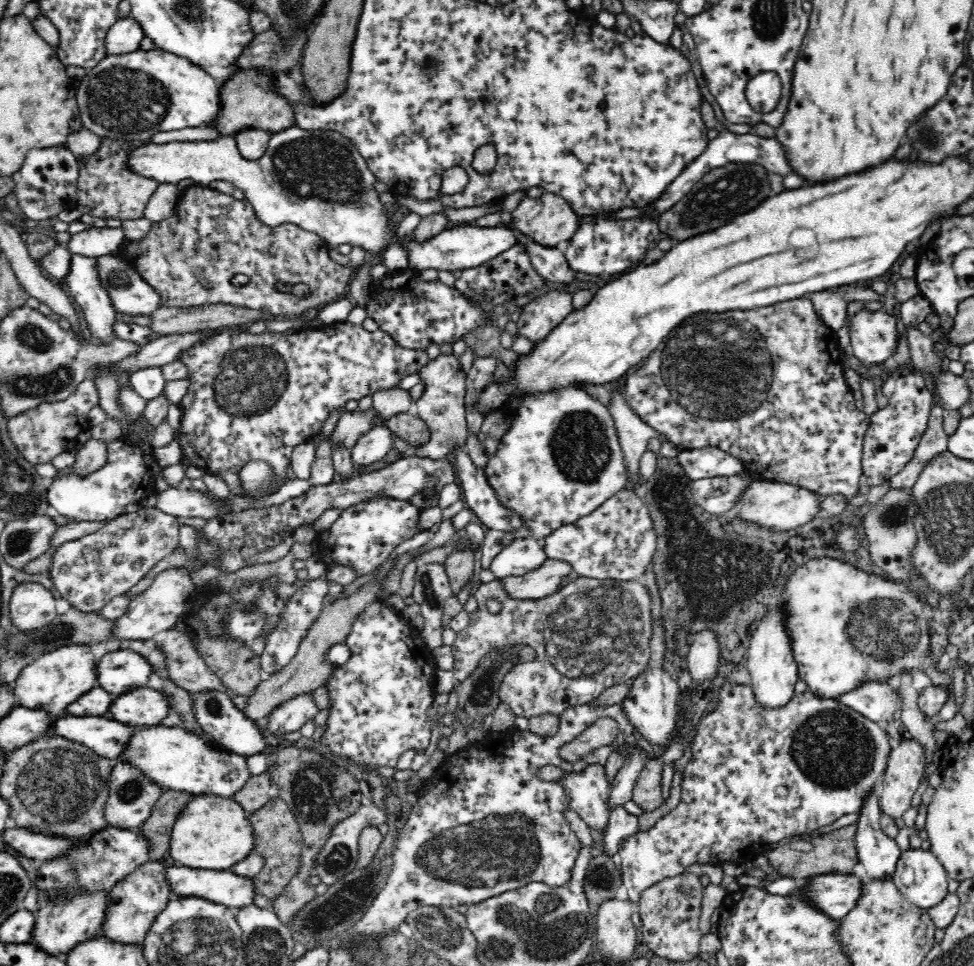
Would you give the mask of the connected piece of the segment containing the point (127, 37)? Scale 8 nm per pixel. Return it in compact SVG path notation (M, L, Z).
M129 14L118 18L108 30L104 38L106 55L118 56L140 50L140 42L146 37L142 27Z

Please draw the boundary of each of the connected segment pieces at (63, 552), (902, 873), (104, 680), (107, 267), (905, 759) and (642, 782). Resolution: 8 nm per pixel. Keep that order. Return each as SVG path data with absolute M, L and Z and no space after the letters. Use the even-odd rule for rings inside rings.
M140 506L136 512L122 513L82 538L61 544L49 570L55 590L70 606L85 613L97 612L111 598L134 586L156 562L178 546L178 529L182 523L156 507Z
M901 850L892 880L914 907L932 908L948 894L948 873L930 850Z
M108 652L97 661L97 687L117 697L143 687L154 671L157 667L136 652Z
M98 256L96 271L116 313L148 316L161 306L158 292L120 257Z
M913 739L889 752L882 788L876 790L884 814L895 819L910 809L910 800L925 776L924 764L924 750Z
M656 757L642 768L630 800L635 802L642 812L656 810L662 803L662 763Z

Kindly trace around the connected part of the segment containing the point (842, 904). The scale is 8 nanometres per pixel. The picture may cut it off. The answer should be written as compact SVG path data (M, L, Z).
M861 871L847 875L836 872L814 875L798 882L786 897L806 897L824 917L838 922L854 908L862 882Z

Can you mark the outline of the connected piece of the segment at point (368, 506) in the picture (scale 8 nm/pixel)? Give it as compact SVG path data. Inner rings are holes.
M384 497L377 501L358 503L342 510L338 519L324 531L318 532L319 554L328 568L336 564L349 564L357 576L364 576L382 564L392 548L416 534L420 510L408 501Z

